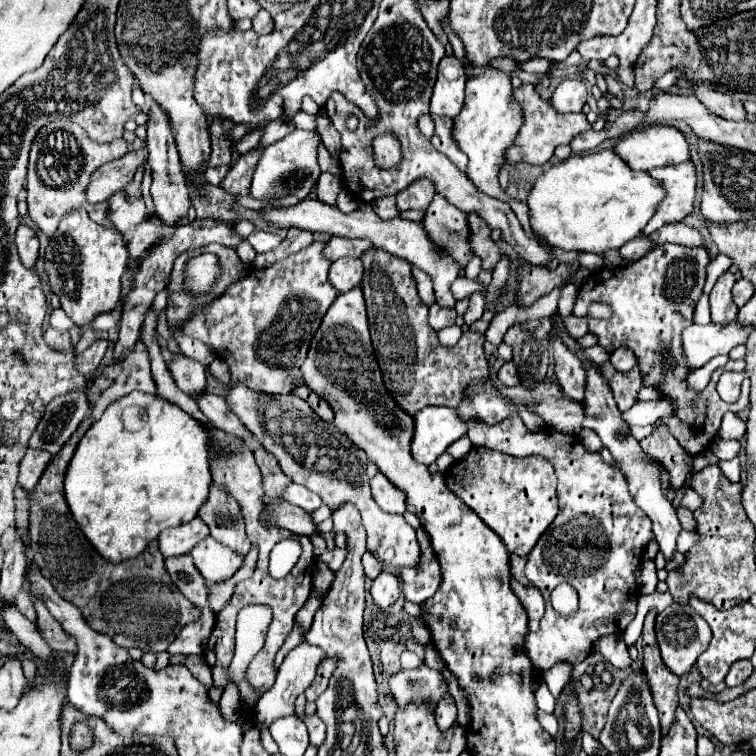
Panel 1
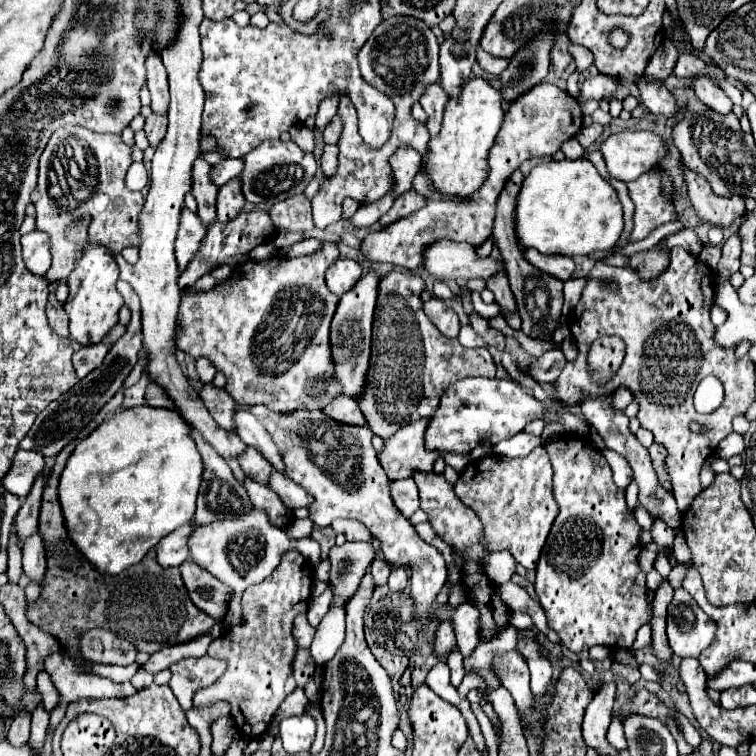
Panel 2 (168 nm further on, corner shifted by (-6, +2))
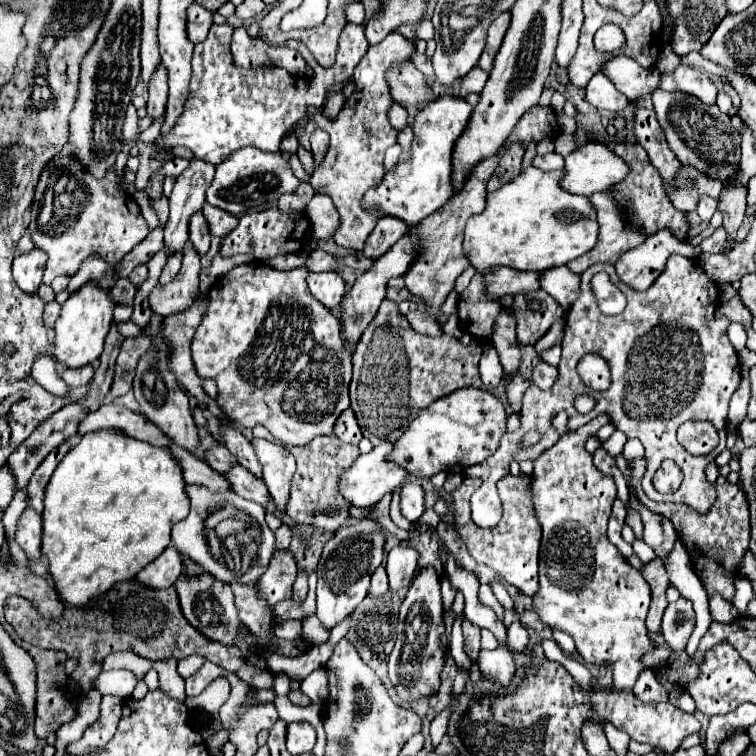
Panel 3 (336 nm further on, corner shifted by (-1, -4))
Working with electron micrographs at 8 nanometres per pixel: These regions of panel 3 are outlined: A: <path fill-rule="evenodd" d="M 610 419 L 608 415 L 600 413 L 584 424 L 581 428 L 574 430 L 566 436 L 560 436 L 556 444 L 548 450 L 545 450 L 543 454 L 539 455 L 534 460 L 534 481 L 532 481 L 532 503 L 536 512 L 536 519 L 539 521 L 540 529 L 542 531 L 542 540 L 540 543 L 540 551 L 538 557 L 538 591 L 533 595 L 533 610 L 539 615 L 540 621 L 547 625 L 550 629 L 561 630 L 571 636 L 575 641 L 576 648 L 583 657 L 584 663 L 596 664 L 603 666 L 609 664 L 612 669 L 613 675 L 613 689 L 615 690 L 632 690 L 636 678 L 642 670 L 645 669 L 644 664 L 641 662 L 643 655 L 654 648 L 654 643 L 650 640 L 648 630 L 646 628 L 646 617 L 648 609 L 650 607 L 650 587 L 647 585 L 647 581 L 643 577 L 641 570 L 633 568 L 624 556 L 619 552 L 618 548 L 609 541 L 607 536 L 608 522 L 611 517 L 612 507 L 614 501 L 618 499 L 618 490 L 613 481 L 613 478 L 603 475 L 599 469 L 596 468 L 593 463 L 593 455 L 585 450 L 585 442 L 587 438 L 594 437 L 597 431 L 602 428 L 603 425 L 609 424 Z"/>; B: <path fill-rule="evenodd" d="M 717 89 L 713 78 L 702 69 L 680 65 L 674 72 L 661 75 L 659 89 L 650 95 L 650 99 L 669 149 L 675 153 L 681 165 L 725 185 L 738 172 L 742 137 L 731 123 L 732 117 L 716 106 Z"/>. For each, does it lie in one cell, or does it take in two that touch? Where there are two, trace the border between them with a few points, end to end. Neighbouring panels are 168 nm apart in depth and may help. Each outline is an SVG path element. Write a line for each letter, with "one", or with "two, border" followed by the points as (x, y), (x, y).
A: one
B: two, border (659, 89), (682, 91), (694, 95), (703, 104), (715, 105)

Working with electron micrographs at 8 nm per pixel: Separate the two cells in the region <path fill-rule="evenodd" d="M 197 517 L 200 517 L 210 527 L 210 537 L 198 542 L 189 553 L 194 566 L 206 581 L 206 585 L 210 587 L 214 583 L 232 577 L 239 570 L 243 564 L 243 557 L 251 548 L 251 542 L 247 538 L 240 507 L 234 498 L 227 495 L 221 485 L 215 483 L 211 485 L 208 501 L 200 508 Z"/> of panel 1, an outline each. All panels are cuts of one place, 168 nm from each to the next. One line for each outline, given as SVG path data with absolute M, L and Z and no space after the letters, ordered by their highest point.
M213 483L208 501L200 508L200 517L210 527L210 537L224 544L231 551L245 557L251 542L247 538L240 507L234 498L227 495L223 486Z
M211 537L198 542L189 553L194 566L209 587L232 577L243 564L243 556Z

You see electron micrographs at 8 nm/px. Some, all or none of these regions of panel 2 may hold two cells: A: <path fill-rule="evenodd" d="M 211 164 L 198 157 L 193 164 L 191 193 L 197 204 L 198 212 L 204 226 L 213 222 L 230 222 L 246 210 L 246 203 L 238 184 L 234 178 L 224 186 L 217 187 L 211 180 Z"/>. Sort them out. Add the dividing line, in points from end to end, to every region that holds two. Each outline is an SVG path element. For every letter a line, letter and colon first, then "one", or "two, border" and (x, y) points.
A: two, border (218, 187), (215, 203), (217, 220)

